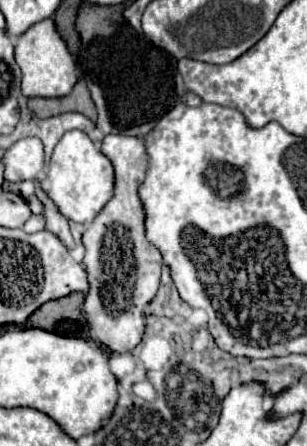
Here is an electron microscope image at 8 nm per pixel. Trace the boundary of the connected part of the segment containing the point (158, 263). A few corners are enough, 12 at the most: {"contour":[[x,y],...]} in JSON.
{"contour":[[107,135],[115,195],[83,233],[83,315],[133,351],[163,255],[145,237],[143,139]]}

